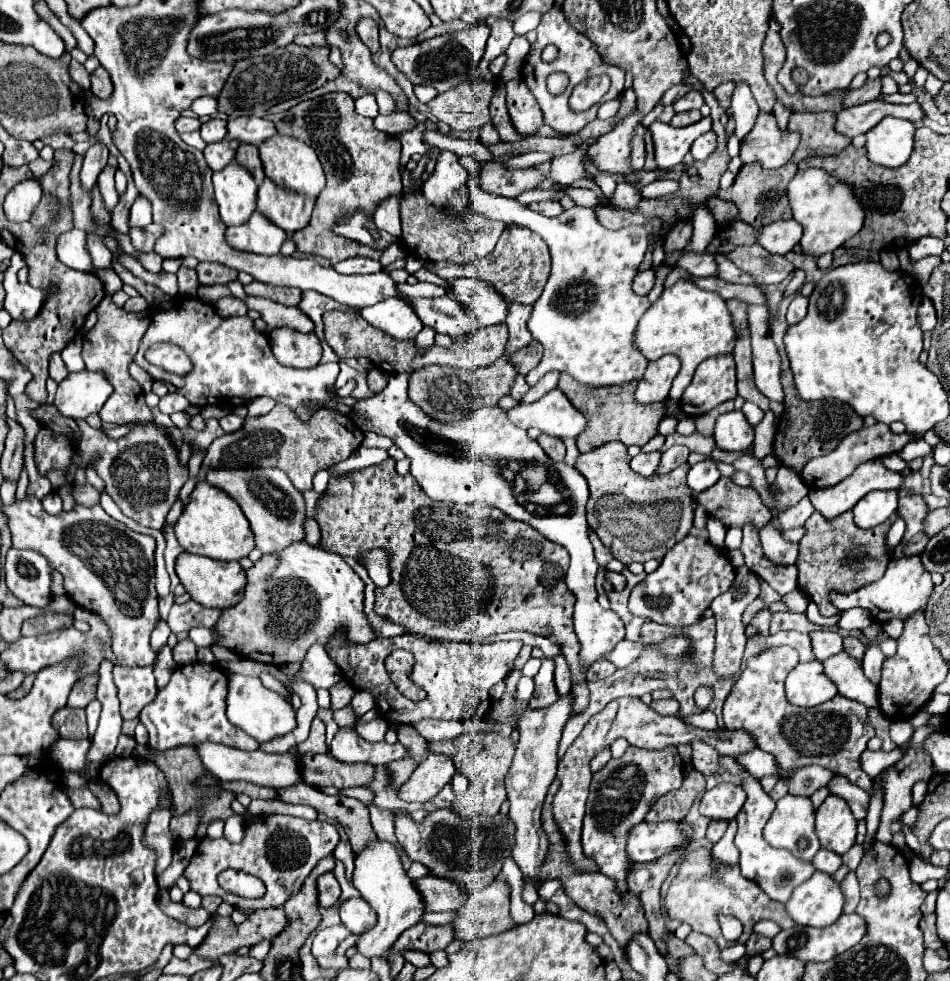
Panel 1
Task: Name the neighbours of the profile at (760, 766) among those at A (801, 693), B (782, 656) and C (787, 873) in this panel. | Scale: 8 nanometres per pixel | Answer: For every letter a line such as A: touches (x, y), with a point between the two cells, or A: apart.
A: apart
B: touches (772, 756)
C: touches (746, 769)

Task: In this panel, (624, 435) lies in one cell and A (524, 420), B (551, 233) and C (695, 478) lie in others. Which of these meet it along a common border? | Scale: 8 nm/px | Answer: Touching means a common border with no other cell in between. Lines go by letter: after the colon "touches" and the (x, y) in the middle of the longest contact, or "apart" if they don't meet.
A: touches (576, 408)
B: touches (633, 393)
C: apart

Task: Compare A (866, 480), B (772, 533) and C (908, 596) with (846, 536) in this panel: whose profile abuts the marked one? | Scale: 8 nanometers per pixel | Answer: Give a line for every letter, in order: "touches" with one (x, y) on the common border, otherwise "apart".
A: touches (831, 518)
B: touches (797, 554)
C: touches (856, 589)

